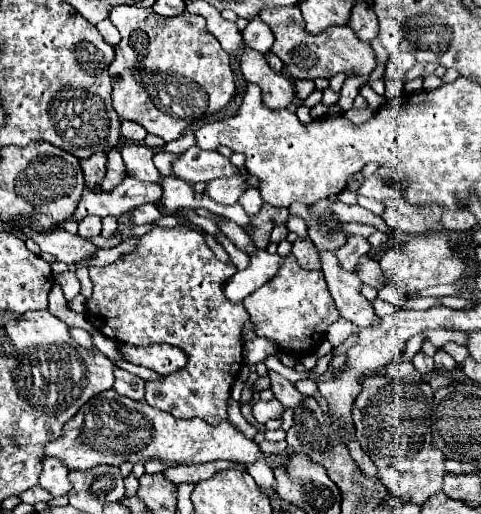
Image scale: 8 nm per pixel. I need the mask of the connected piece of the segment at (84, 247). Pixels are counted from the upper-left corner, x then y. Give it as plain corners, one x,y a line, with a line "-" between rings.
16,226
16,230
22,232
24,236
32,238
40,246
42,252
48,252
48,254
56,256
56,260
66,262
66,264
74,264
82,258
90,258
98,250
94,244
90,244
82,236
78,236
78,234
72,236
64,228
54,228
50,232
38,232
28,226

